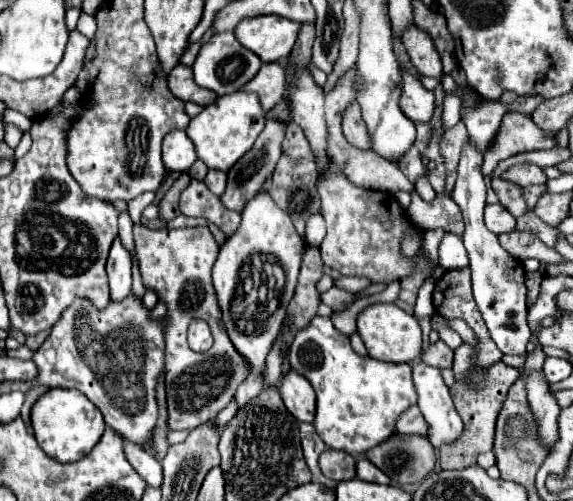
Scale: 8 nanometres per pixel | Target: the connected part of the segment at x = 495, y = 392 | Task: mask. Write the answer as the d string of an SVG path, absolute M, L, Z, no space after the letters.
M496 362L490 368L474 368L470 372L470 382L454 382L450 388L450 394L462 422L464 422L464 432L458 442L448 442L440 450L440 464L444 470L460 470L464 466L476 464L476 456L480 452L492 450L494 444L494 428L502 402L508 394L508 388L518 380L520 372L512 366L506 366L504 362Z

